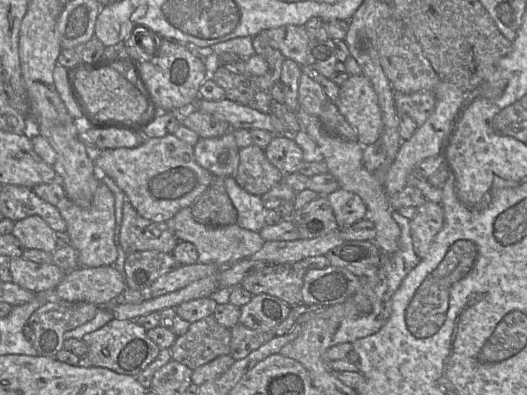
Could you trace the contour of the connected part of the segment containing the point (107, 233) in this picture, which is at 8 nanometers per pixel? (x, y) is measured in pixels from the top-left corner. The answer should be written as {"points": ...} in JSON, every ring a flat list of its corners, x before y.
{"points":[[100,181,88,207,80,207,68,198,64,198,58,203,57,208,65,220,70,244,77,251,78,266,113,266,117,259,117,249,114,242,114,195,111,190]]}

